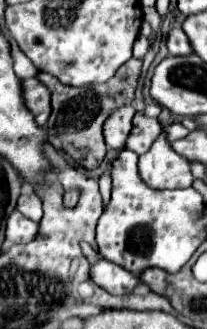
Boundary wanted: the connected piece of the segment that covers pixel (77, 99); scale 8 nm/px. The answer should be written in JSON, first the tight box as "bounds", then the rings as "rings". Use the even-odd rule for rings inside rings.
{"bounds":[36,57,142,169],"rings":[[[132,57],[116,71],[116,75],[110,81],[100,85],[88,85],[88,87],[68,87],[62,85],[50,73],[38,73],[36,79],[42,85],[46,85],[52,95],[52,115],[48,119],[48,143],[54,149],[70,155],[84,169],[96,169],[106,155],[106,145],[102,139],[102,121],[106,121],[108,113],[112,113],[116,105],[126,105],[134,99],[140,67],[142,61]]]}

